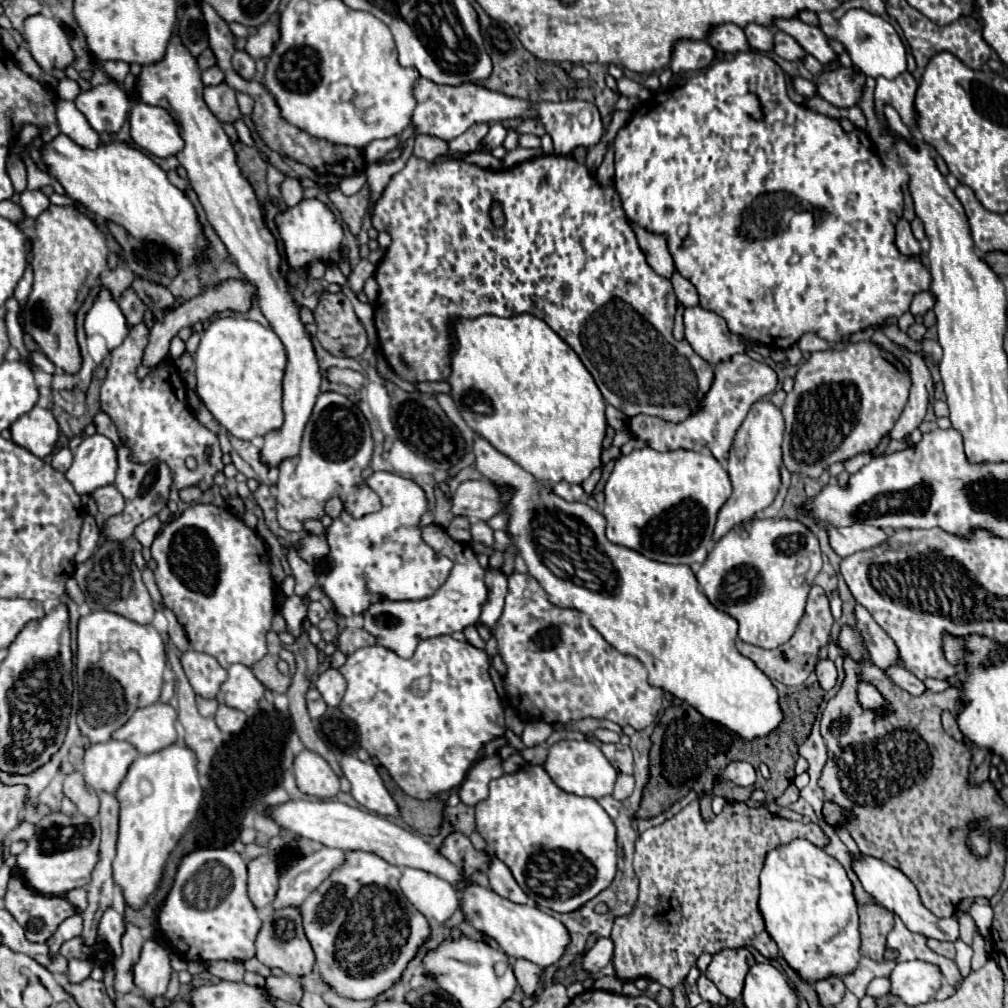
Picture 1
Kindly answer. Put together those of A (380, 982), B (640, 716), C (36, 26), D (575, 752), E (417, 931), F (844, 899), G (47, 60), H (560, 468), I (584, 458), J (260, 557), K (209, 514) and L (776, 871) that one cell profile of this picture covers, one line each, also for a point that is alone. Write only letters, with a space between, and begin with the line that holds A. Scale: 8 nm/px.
A E
B
C G
D
F L
H I
J K

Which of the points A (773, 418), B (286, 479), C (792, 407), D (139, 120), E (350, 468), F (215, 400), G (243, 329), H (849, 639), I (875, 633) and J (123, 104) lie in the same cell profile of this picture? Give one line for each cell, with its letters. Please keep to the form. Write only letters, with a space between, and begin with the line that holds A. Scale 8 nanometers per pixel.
A
B E
C
D
F G
H
I
J

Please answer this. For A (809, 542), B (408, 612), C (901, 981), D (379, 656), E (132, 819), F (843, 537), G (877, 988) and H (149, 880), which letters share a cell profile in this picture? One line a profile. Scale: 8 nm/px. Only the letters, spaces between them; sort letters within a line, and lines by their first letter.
A
B
C
D
E H
F
G

